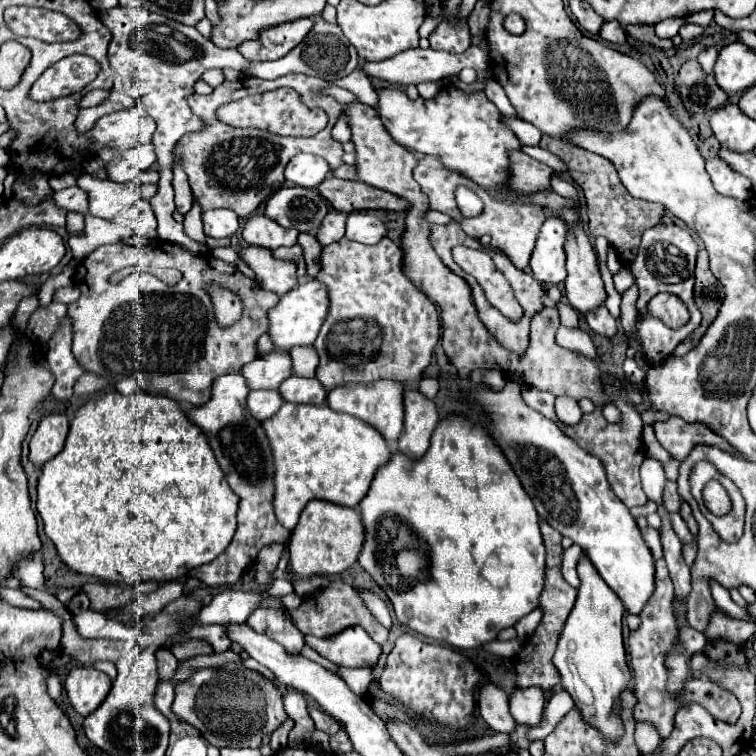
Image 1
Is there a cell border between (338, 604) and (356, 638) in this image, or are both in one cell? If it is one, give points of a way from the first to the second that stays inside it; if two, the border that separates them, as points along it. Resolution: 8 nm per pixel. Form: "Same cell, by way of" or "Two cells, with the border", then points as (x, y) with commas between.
Two cells, with the border (305, 636), (312, 635), (320, 638), (329, 638), (347, 627), (359, 626), (366, 632), (369, 632), (369, 635), (377, 643), (382, 644)

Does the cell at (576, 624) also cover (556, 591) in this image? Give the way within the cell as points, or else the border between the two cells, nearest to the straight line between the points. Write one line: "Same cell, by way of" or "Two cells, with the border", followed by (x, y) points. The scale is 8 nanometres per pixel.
Two cells, with the border (559, 687), (561, 684), (561, 674), (553, 663), (553, 657), (559, 637), (563, 632), (563, 627), (575, 606), (577, 588)

